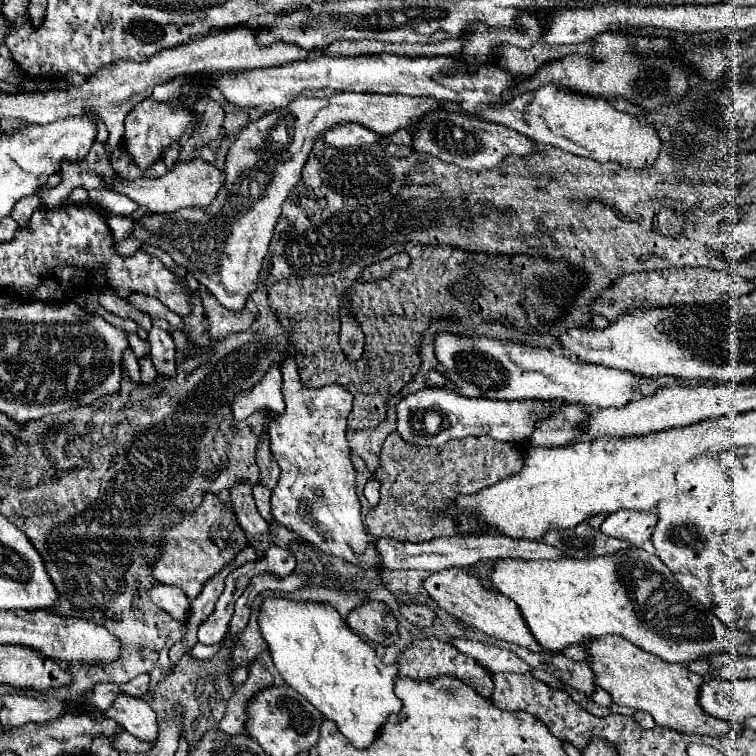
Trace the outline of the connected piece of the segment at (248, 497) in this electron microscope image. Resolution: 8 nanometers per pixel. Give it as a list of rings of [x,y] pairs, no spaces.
[[[239,482],[229,490],[229,500],[233,504],[233,512],[237,516],[237,522],[247,534],[265,534],[267,532],[267,522],[259,516],[255,498],[251,492],[251,486],[245,482]]]

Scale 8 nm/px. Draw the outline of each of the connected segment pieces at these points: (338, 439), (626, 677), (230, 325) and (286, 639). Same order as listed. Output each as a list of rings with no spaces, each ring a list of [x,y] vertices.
[[[294,358],[284,362],[281,372],[285,412],[267,426],[271,452],[281,468],[279,482],[271,496],[271,516],[279,526],[291,528],[327,554],[361,568],[377,568],[377,552],[361,520],[361,506],[355,494],[355,470],[349,460],[351,448],[345,438],[353,396],[339,384],[323,388],[303,386]]]
[[[605,636],[597,638],[597,642],[589,642],[583,646],[589,654],[589,668],[593,670],[593,678],[599,688],[607,690],[615,704],[629,706],[633,710],[643,710],[653,716],[659,726],[673,728],[685,734],[705,734],[705,736],[721,736],[721,734],[739,734],[743,726],[735,722],[723,722],[705,714],[699,704],[699,686],[703,678],[689,672],[685,664],[669,664],[661,658],[625,642],[625,638]]]
[[[201,288],[197,294],[201,296],[201,302],[203,302],[205,322],[209,326],[209,336],[211,338],[223,338],[231,332],[243,332],[251,326],[251,322],[257,316],[257,306],[253,304],[253,300],[247,300],[245,308],[235,312],[235,310],[227,310],[225,306],[221,306],[207,292],[207,288]]]
[[[265,598],[257,622],[283,680],[333,720],[353,746],[369,746],[387,716],[401,710],[401,700],[393,694],[397,666],[385,666],[331,604]]]

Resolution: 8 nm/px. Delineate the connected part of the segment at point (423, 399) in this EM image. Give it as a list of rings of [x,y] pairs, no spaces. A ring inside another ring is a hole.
[[[423,388],[415,394],[405,396],[399,400],[397,408],[397,432],[399,436],[417,446],[445,446],[445,442],[453,438],[467,438],[467,436],[481,436],[487,434],[499,442],[517,442],[523,444],[531,438],[533,430],[541,420],[551,418],[559,412],[565,402],[559,400],[525,400],[525,402],[501,402],[501,400],[487,400],[487,398],[463,398],[453,388]],[[425,412],[437,412],[443,422],[437,434],[429,434],[429,428],[423,422]]]

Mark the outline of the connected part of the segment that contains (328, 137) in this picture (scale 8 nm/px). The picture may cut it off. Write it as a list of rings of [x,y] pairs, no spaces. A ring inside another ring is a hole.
[[[343,124],[327,130],[323,134],[325,142],[335,148],[347,148],[347,146],[365,146],[365,144],[375,144],[379,142],[381,136],[373,134],[371,130],[359,126],[359,124]]]

